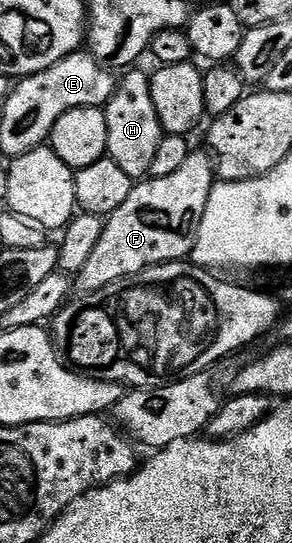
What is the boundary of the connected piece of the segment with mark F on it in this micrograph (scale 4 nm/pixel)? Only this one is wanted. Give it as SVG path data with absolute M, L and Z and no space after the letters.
M192 151L173 175L148 176L140 180L129 199L106 218L101 239L97 247L93 247L93 255L89 255L85 267L81 267L74 278L74 288L80 294L101 291L101 287L137 275L151 265L179 263L190 258L195 235L205 215L205 203L209 203L211 188L217 183L216 166L204 153Z

